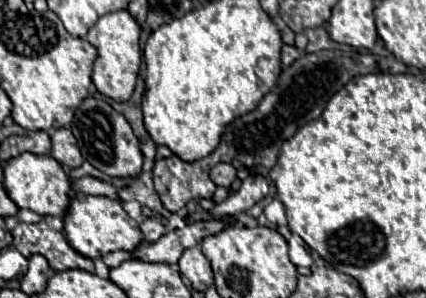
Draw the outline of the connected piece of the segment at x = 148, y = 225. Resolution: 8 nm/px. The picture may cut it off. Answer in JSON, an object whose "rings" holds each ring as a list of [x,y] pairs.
{"rings":[[[145,219],[141,225],[141,231],[147,243],[155,243],[161,235],[165,235],[165,227],[157,219]]]}

